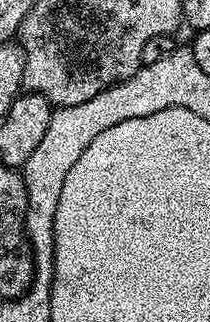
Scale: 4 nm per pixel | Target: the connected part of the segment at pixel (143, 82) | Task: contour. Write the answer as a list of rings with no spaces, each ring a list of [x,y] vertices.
[[[176,48],[164,60],[156,64],[141,66],[128,80],[117,82],[104,92],[84,100],[84,104],[57,107],[48,120],[48,132],[44,132],[36,152],[28,156],[20,173],[26,185],[26,237],[34,251],[35,263],[54,261],[54,221],[56,204],[60,204],[60,188],[64,188],[64,176],[80,160],[84,148],[100,136],[100,132],[140,116],[152,116],[152,112],[164,112],[164,108],[188,108],[190,106],[190,62],[194,59],[193,49]]]

